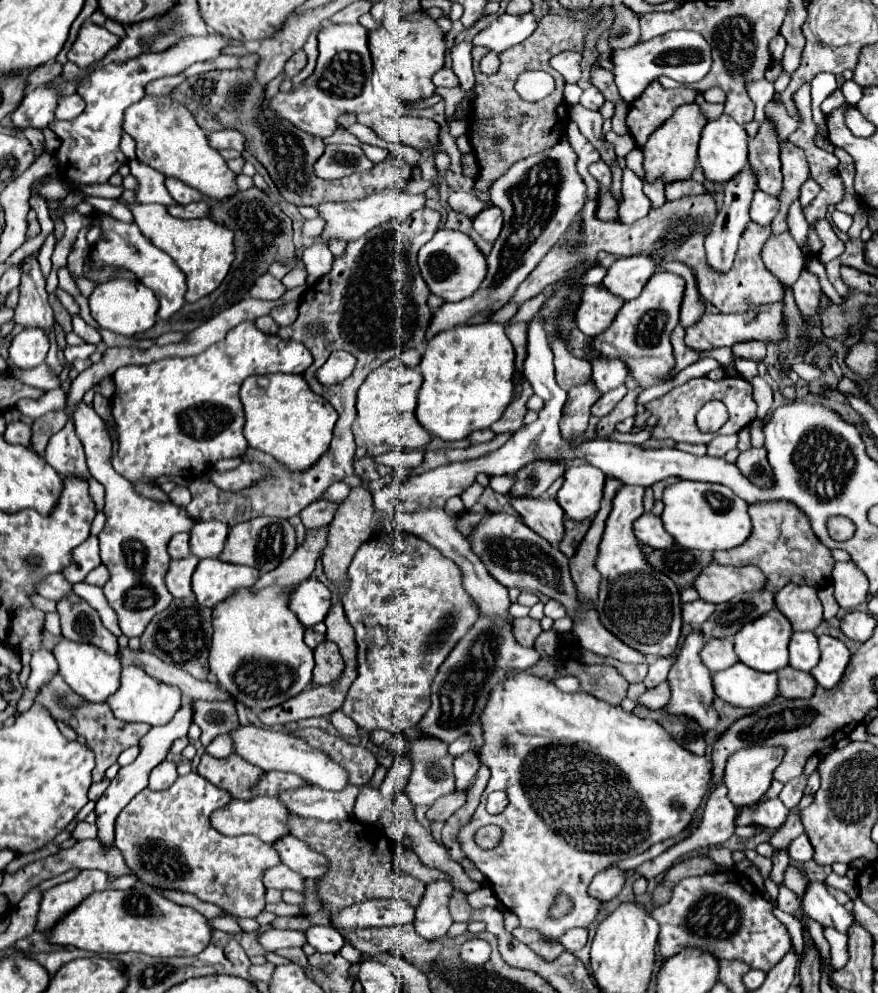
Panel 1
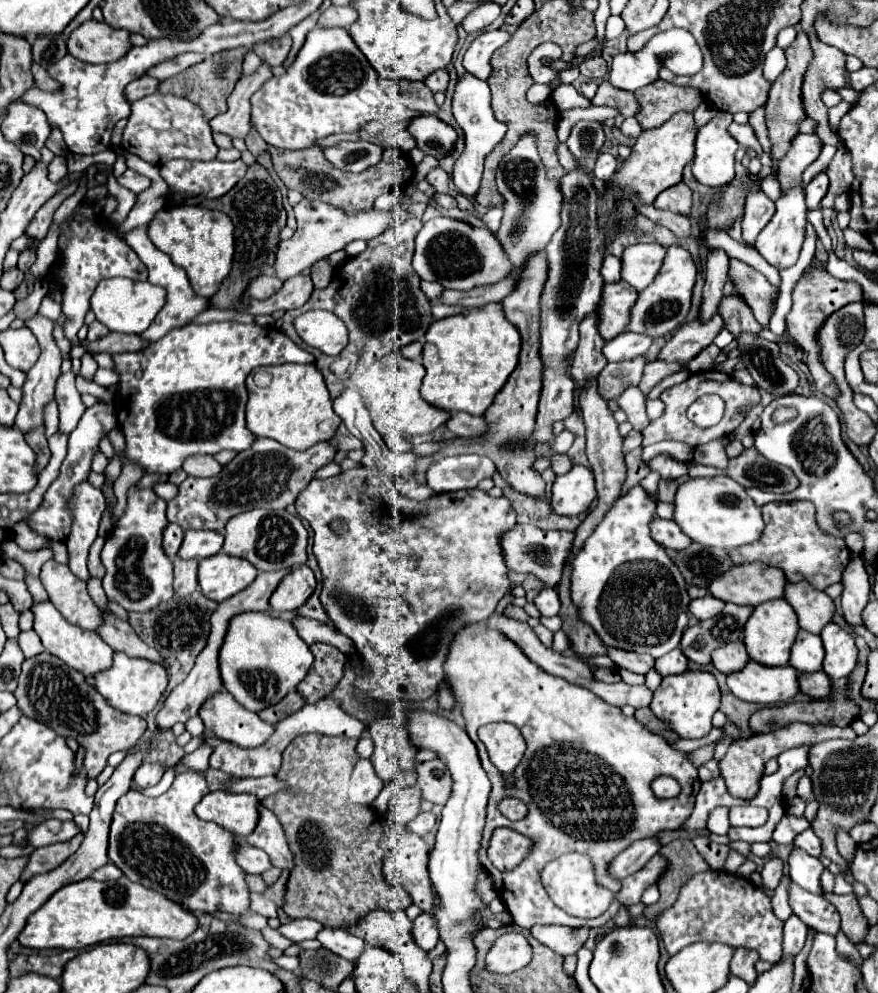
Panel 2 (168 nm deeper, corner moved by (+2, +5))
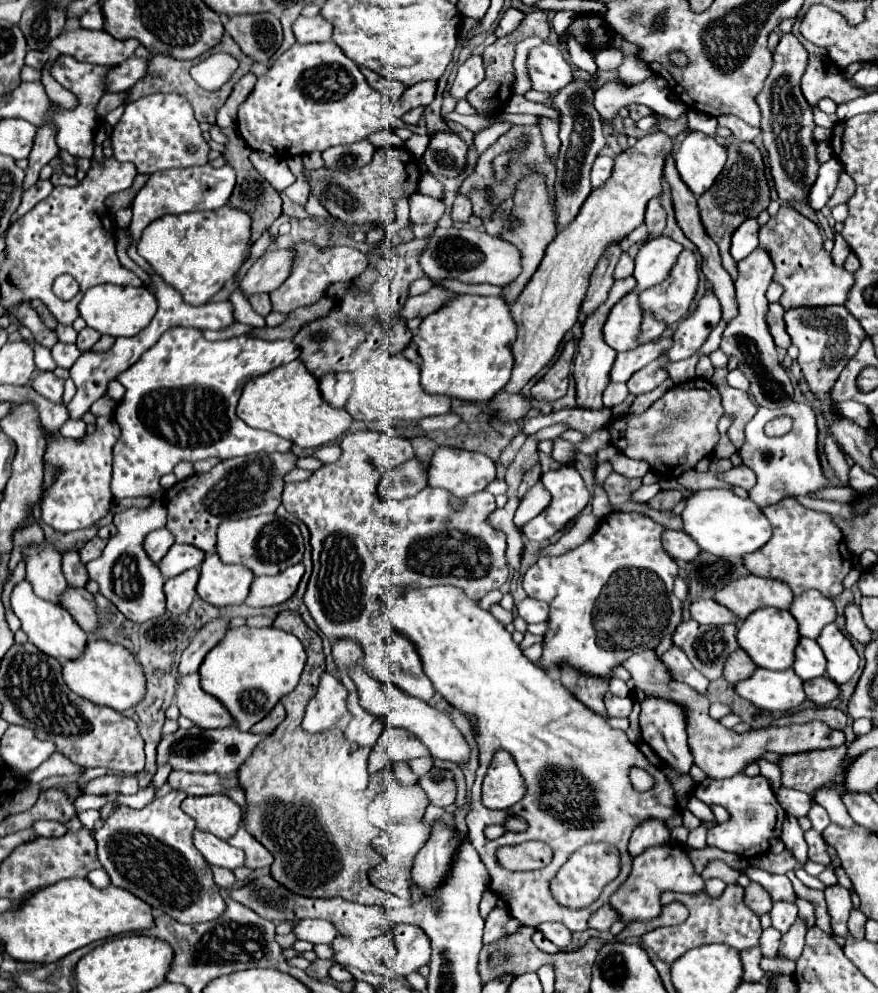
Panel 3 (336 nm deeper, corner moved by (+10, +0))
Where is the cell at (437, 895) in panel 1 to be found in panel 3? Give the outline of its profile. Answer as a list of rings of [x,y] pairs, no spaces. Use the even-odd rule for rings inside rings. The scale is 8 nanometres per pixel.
[[[397,924],[395,926],[397,938],[397,956],[391,970],[399,976],[407,976],[415,972],[419,966],[429,962],[431,946],[427,934],[413,924]]]

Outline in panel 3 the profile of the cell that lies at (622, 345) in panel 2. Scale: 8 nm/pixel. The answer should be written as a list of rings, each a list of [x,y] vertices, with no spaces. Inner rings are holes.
[[[651,310],[645,312],[645,318],[643,318],[643,324],[641,324],[641,344],[643,342],[651,342],[651,340],[657,340],[663,332],[667,330],[667,324],[659,322],[655,318],[655,314]]]

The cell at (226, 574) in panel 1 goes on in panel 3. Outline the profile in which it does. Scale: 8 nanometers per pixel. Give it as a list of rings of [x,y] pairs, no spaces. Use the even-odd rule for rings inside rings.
[[[211,554],[203,560],[197,594],[213,606],[243,604],[251,582],[253,574],[245,566],[225,564],[221,562],[219,554]]]

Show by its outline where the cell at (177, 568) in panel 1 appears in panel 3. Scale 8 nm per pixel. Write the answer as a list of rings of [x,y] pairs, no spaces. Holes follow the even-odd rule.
[[[187,570],[181,576],[175,576],[165,582],[165,596],[167,596],[167,610],[171,614],[185,614],[191,606],[193,598],[197,596],[197,580],[199,570]]]

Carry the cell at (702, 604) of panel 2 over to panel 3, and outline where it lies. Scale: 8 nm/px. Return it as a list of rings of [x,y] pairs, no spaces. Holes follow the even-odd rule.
[[[699,600],[691,604],[691,616],[703,624],[737,624],[739,616],[715,600]]]

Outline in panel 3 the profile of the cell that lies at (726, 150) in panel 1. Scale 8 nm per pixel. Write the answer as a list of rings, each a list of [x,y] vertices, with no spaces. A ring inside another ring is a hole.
[[[693,130],[685,136],[673,156],[681,180],[697,198],[711,188],[727,160],[725,148],[719,146],[715,138]]]

